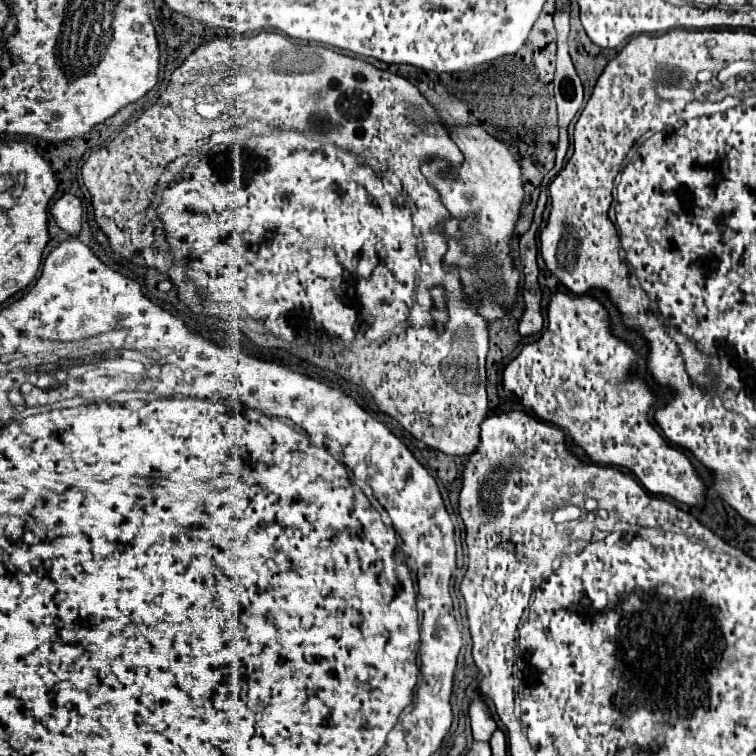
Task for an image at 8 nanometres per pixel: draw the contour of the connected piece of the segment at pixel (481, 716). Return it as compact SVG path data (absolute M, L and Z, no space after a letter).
M475 699L469 707L469 717L471 717L473 739L475 741L489 741L493 731L497 729L497 723L491 719L489 707L481 699Z

